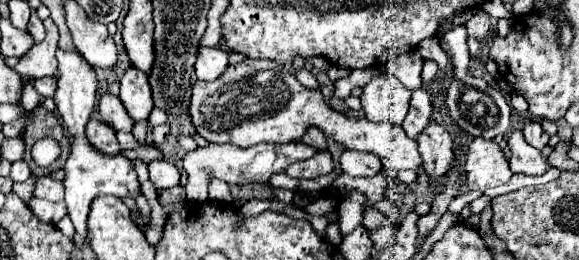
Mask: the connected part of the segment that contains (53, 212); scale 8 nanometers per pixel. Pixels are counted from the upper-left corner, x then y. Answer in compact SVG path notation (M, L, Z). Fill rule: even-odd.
M31 198L27 202L27 206L33 210L33 214L41 222L47 222L47 224L57 224L67 214L67 204L63 200L47 202L47 200L39 200L39 198Z

